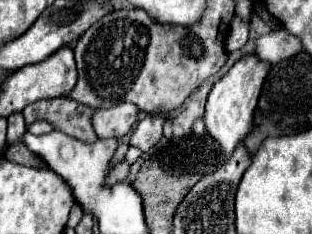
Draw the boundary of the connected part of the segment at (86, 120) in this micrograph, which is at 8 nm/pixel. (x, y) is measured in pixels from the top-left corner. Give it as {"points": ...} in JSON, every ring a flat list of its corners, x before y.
{"points":[[68,97,42,99,26,105,22,113,24,113,26,125,42,119,52,123,58,131,74,139,80,139,86,143,94,143,98,139,92,127,92,115,96,113,96,109,80,105,74,99,68,99]]}

